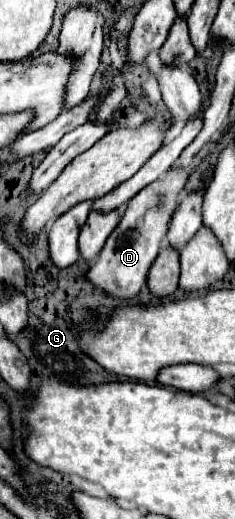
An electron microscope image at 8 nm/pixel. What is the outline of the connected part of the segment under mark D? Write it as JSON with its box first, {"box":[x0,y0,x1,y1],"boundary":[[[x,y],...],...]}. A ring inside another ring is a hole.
{"box":[85,169,191,301],"boundary":[[[169,169],[163,177],[141,189],[129,203],[127,209],[119,221],[119,225],[113,229],[109,239],[105,241],[97,261],[87,269],[85,279],[105,295],[111,295],[115,299],[129,301],[137,297],[141,287],[147,283],[147,273],[159,253],[161,241],[165,239],[167,225],[171,219],[171,213],[175,211],[175,201],[179,193],[183,191],[187,177],[191,171],[187,169]]]}

